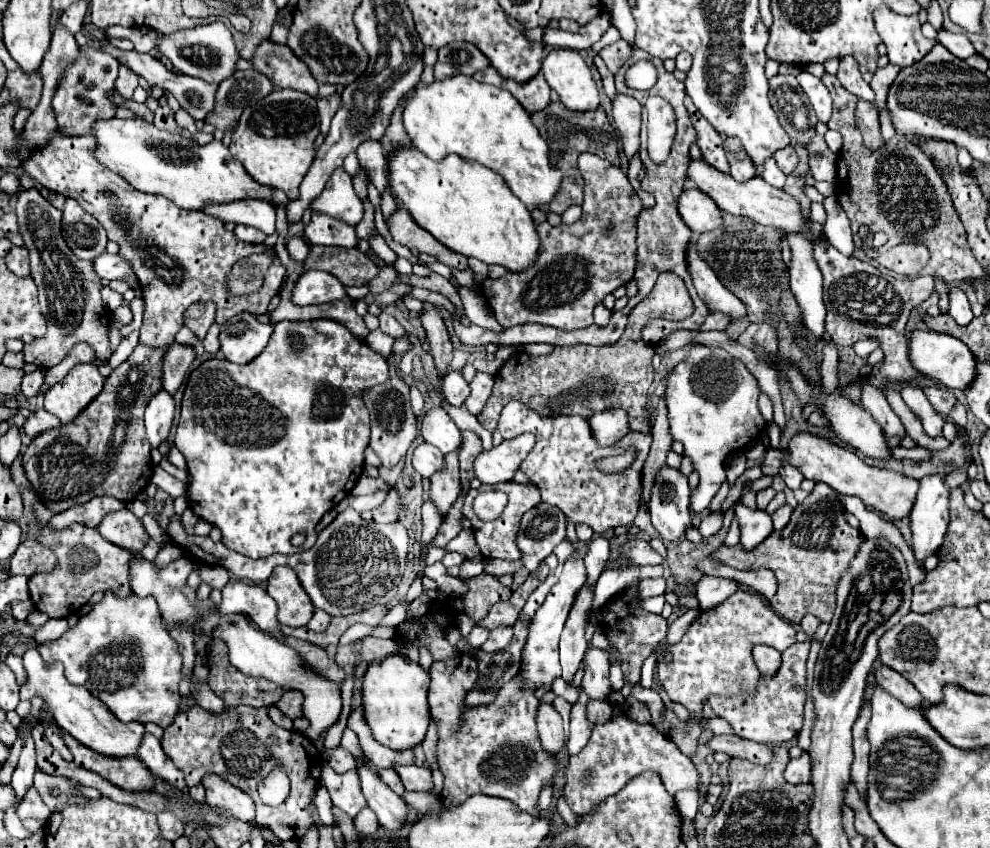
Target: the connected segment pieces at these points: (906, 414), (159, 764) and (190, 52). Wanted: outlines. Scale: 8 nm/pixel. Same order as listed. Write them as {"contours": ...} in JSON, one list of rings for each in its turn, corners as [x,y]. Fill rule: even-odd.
{"contours":[[[[884,387],[884,393],[886,393],[886,399],[890,403],[890,407],[894,409],[894,413],[904,421],[904,427],[906,427],[906,434],[908,437],[912,437],[919,446],[930,450],[943,450],[949,447],[950,442],[943,436],[937,438],[929,438],[924,432],[921,422],[916,419],[916,415],[906,407],[906,403],[902,401],[900,393],[892,387]]],[[[150,733],[144,735],[142,747],[138,749],[138,759],[144,761],[146,767],[156,777],[160,777],[162,781],[166,781],[174,791],[178,791],[178,793],[186,793],[188,791],[188,785],[184,781],[182,771],[178,767],[174,767],[174,763],[162,751],[162,745],[160,745],[160,741],[154,735],[150,735]]],[[[212,23],[212,25],[200,25],[188,31],[176,31],[170,35],[162,35],[156,39],[154,49],[164,55],[172,67],[184,75],[200,77],[208,83],[222,83],[234,73],[234,63],[238,61],[238,53],[234,47],[234,39],[226,25]]]]}

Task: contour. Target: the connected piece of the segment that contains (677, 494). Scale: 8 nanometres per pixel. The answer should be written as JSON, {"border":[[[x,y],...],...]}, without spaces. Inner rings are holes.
{"border":[[[664,467],[652,487],[650,517],[664,541],[676,541],[692,525],[688,507],[690,487],[688,479],[672,467]]]}

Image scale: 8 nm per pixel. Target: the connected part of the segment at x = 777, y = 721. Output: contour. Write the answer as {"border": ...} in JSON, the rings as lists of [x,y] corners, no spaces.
{"border":[[[807,614],[801,620],[801,628],[808,639],[804,643],[794,643],[788,651],[782,653],[782,667],[778,669],[776,677],[768,679],[762,677],[758,691],[754,697],[708,697],[708,705],[714,709],[714,713],[722,719],[726,719],[732,727],[734,733],[742,739],[750,739],[756,743],[766,743],[766,745],[778,745],[794,739],[804,723],[804,703],[806,703],[806,659],[808,659],[810,643],[814,637],[821,621]]]}

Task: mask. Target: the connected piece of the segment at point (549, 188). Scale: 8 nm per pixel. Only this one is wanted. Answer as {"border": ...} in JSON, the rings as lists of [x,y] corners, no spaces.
{"border":[[[454,75],[432,85],[420,83],[406,101],[404,127],[412,145],[434,161],[456,153],[496,171],[528,209],[550,203],[560,189],[562,173],[548,159],[548,143],[524,107],[504,87],[484,85],[466,75]]]}

